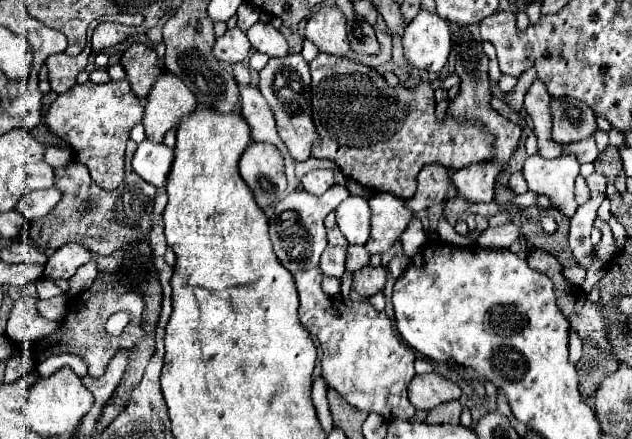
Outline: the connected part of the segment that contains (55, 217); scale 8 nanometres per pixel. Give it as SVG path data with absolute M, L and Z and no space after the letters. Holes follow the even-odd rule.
M133 140L127 142L127 158L125 158L125 180L121 182L119 188L107 192L99 188L91 176L85 164L81 162L71 162L65 168L59 168L55 172L55 188L61 190L63 198L61 202L53 208L51 214L47 214L41 220L35 220L29 228L29 238L41 246L41 248L61 248L63 244L75 242L91 250L93 254L107 256L121 246L145 238L151 228L151 212L153 212L153 198L157 188L149 186L133 168L131 168L131 158L135 152L137 144ZM77 218L81 218L85 224L73 224Z

